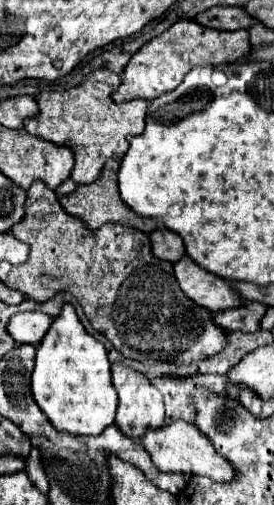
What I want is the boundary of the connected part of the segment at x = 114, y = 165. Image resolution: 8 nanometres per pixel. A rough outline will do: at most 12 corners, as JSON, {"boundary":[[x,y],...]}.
{"boundary":[[119,161],[63,195],[63,209],[87,229],[121,223],[143,233],[155,219],[135,215],[117,189]]}

